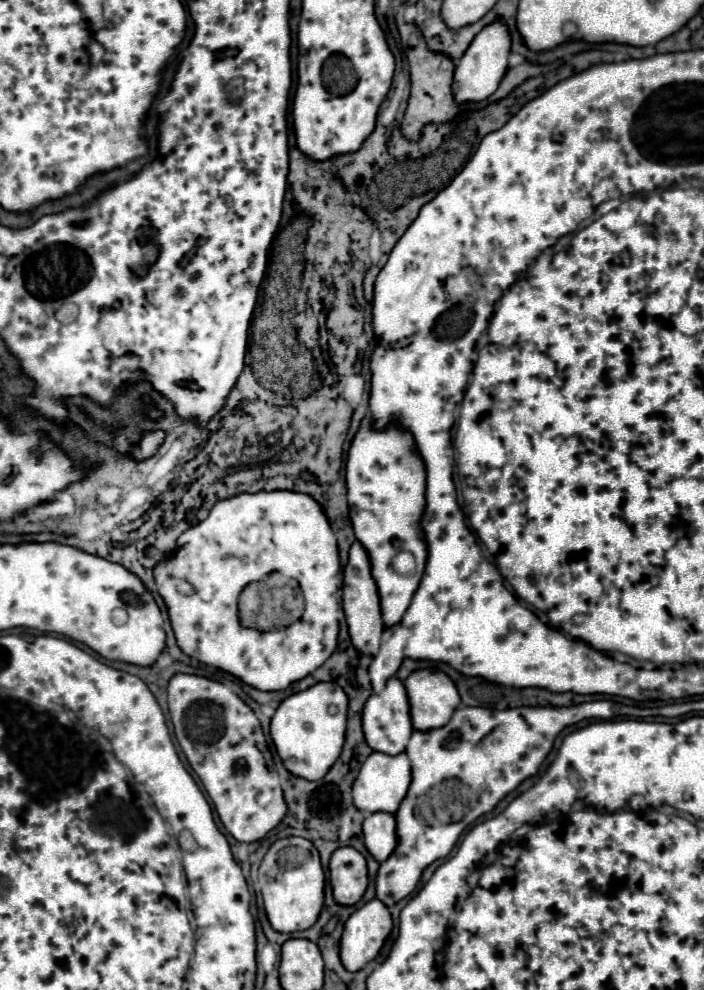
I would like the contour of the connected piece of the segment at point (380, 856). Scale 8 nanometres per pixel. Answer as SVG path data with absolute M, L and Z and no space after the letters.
M372 813L364 821L364 845L378 863L384 863L398 845L396 817L392 813Z

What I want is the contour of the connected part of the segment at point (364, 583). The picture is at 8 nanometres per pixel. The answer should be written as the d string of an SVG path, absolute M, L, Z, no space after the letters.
M358 541L350 547L350 561L344 567L342 599L344 599L342 605L344 605L344 613L346 613L346 621L348 621L348 631L350 631L350 639L352 639L354 647L360 653L376 655L376 651L380 647L380 637L382 637L382 631L384 631L382 611L380 611L380 597L378 597L376 581L372 577L370 557L368 557L364 545L358 543Z

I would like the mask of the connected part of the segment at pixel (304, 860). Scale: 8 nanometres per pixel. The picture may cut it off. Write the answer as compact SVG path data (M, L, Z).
M302 837L278 839L258 869L258 883L270 925L280 933L296 933L312 927L324 905L324 871L316 847Z

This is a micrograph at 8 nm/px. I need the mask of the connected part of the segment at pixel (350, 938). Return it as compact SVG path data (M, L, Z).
M372 899L362 909L356 909L344 925L344 933L342 933L342 941L340 941L342 965L348 971L360 971L362 967L366 967L380 953L390 931L392 931L392 915L382 901Z

